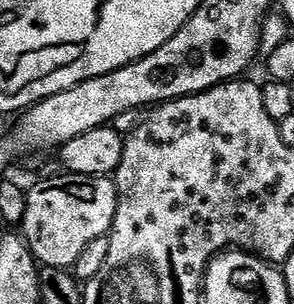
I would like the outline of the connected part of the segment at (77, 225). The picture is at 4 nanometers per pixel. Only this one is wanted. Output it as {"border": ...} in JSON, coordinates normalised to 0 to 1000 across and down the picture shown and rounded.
{"border":[[[221,566],[218,582],[163,582],[92,625],[75,776],[139,875],[231,885],[255,875],[293,799],[357,776],[395,717],[395,599],[378,579],[296,582]]]}

